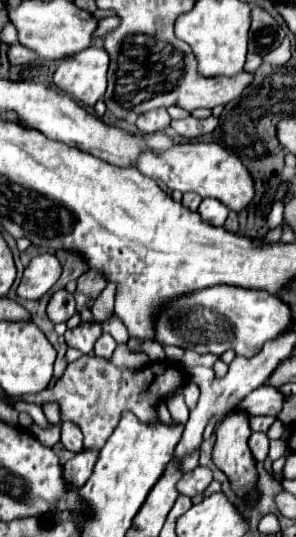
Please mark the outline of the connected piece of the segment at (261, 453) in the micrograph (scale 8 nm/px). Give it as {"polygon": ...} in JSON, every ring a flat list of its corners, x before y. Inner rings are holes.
{"polygon":[[252,432,248,444,250,444,250,450,252,450,256,460,264,460,268,456,268,442,270,440,268,440,268,436,264,432]]}

